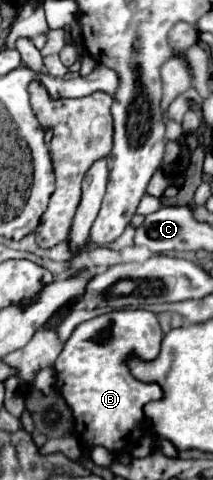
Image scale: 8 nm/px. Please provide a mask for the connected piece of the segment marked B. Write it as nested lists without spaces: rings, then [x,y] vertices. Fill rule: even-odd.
[[[123,309],[81,323],[65,341],[55,365],[57,383],[77,419],[77,439],[83,437],[87,427],[87,447],[103,445],[111,453],[123,451],[129,433],[145,421],[143,405],[163,397],[159,385],[145,385],[125,369],[125,353],[137,353],[145,357],[145,361],[157,357],[161,333],[155,313],[145,309]]]

